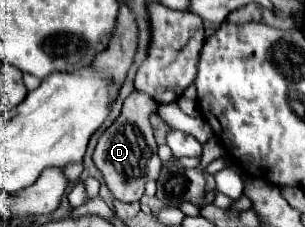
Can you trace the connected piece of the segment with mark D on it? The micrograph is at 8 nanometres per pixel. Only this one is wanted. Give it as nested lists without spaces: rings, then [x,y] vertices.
[[[134,91],[122,107],[120,117],[104,131],[104,135],[98,141],[98,147],[94,149],[92,161],[96,169],[102,173],[108,189],[112,191],[114,199],[124,203],[136,203],[144,195],[144,185],[150,179],[156,179],[160,173],[160,159],[152,159],[156,155],[156,141],[152,135],[150,115],[156,113],[158,103],[152,101],[146,93]]]

